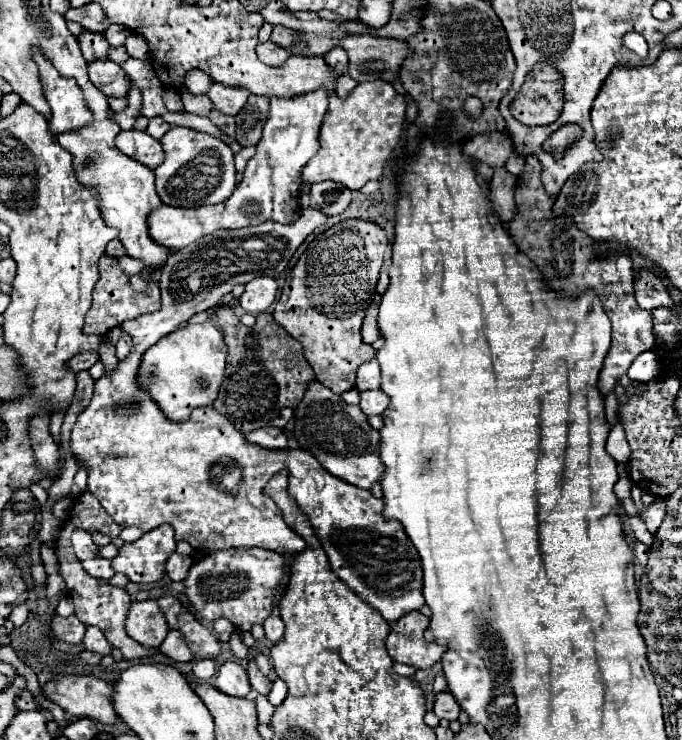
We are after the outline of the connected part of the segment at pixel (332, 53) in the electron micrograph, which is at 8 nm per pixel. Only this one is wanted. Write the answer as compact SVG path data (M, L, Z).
M339 46L331 48L325 58L337 72L341 72L341 74L347 72L347 52L345 52L345 48L339 48Z

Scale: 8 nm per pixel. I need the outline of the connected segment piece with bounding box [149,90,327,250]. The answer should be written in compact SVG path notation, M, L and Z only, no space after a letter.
M315 90L309 92L309 96L295 96L291 100L277 100L271 98L271 112L267 118L267 124L263 128L263 138L257 144L257 154L247 162L245 166L245 176L237 184L235 192L223 202L215 206L199 206L199 208L171 208L171 206L161 206L149 216L149 232L151 238L159 244L171 246L175 250L189 246L191 242L199 240L201 236L213 234L215 230L221 228L245 228L245 226L257 226L261 222L273 220L273 222L283 222L291 224L299 218L299 188L301 188L301 170L303 166L317 154L319 150L319 132L321 132L321 120L327 112L327 92Z

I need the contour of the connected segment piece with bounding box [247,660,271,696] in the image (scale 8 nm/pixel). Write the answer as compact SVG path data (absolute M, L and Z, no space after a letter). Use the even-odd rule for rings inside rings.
M249 660L247 674L249 674L249 682L251 682L251 688L253 688L253 690L257 690L257 692L263 694L263 696L267 696L267 694L271 692L271 682L269 682L269 678L259 672L259 668L255 666L253 660Z

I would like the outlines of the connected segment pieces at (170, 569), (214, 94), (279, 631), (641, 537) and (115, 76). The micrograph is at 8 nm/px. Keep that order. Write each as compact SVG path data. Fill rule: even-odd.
M175 552L175 554L171 554L171 556L167 558L167 562L165 562L165 570L167 570L165 574L167 574L171 580L181 582L183 576L187 576L191 564L193 564L193 560L191 560L189 556L179 556L179 554Z
M213 84L211 90L207 92L209 100L213 102L213 108L223 112L223 114L229 114L229 116L235 116L245 104L247 104L247 98L249 98L249 92L243 90L243 88L229 88L229 86L223 86L223 84Z
M269 616L269 618L265 620L263 628L265 628L265 636L267 636L271 642L279 642L279 640L283 638L283 634L285 634L285 624L283 624L283 620L281 620L279 616Z
M628 517L628 523L635 538L650 548L654 542L654 536L647 530L643 520L639 517Z
M95 60L95 64L89 64L89 78L105 96L125 98L131 88L131 78L111 60Z

